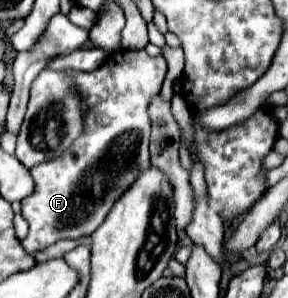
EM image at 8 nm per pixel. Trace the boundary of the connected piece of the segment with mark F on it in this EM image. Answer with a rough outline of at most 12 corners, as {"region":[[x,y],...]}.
{"region":[[122,49],[68,69],[86,133],[30,169],[28,253],[92,235],[150,165],[168,65]]}

